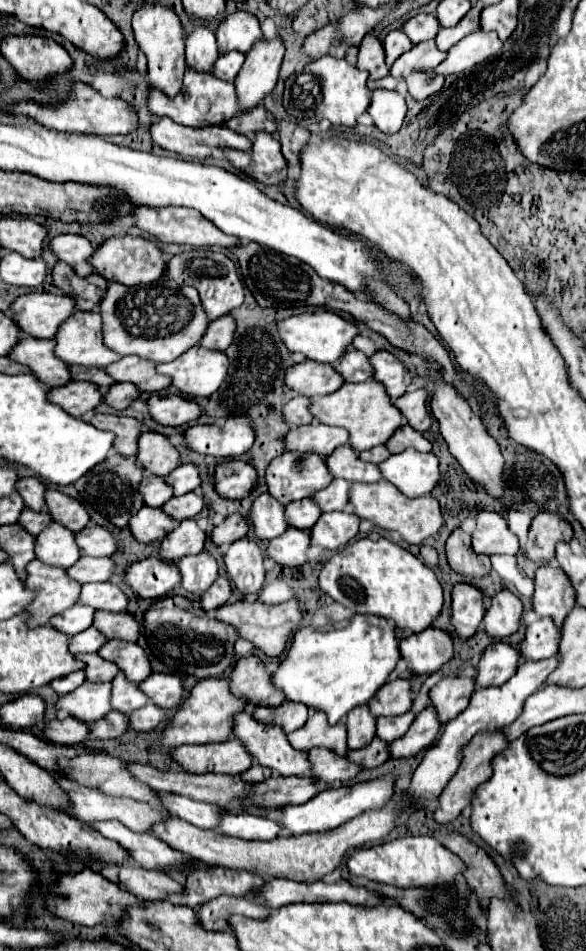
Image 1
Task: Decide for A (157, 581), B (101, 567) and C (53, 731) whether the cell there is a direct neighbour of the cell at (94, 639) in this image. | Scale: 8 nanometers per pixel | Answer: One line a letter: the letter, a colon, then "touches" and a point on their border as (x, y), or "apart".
A: apart
B: apart
C: apart

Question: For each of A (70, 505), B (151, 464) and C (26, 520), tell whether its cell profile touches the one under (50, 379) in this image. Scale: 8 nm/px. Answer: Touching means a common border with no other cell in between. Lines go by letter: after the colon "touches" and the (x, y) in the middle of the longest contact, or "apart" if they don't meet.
A: apart
B: apart
C: apart

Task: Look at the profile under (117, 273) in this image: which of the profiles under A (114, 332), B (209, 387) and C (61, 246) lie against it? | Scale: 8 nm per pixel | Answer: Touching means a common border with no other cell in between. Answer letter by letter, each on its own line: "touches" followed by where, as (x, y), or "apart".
A: touches (134, 285)
B: apart
C: touches (88, 261)

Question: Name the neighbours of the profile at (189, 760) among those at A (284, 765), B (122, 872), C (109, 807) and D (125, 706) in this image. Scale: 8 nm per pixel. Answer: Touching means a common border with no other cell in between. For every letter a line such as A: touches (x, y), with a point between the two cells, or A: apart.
A: touches (243, 747)
B: apart
C: apart
D: apart

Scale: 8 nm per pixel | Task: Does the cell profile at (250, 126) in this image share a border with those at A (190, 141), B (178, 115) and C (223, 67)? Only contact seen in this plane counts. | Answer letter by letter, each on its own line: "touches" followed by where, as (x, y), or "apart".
A: touches (238, 132)
B: touches (231, 118)
C: apart

